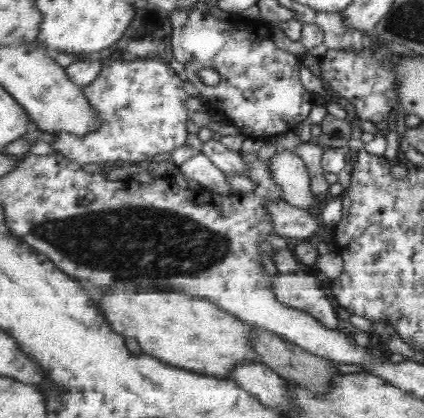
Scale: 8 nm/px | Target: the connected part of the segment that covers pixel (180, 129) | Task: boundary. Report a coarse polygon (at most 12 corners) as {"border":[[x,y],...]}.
{"border":[[101,60],[104,126],[52,133],[84,167],[184,146],[189,96],[160,60]]}

